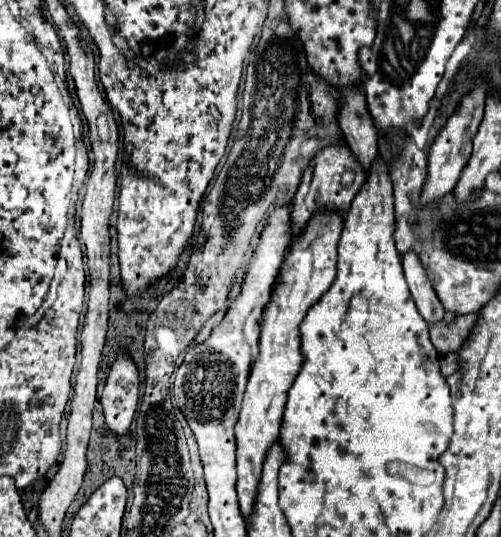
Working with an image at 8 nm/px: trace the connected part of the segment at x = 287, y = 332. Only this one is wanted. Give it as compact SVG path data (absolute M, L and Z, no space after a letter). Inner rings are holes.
M324 213L316 215L308 229L294 241L288 259L284 261L282 281L274 289L270 303L264 309L262 333L260 333L260 355L252 365L252 373L246 385L244 403L240 411L240 419L236 423L236 469L238 469L238 503L244 519L250 519L254 509L254 497L260 485L262 467L266 461L268 445L278 441L282 411L286 403L286 393L298 375L302 365L300 353L300 323L308 315L310 307L320 301L320 297L328 291L336 277L336 245L342 231L342 215Z

